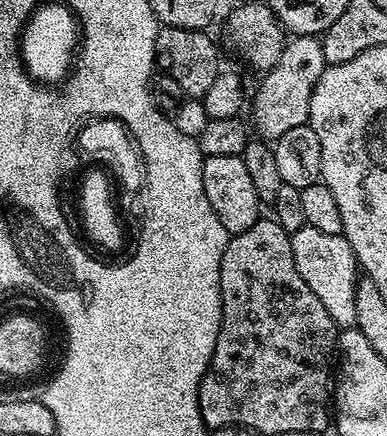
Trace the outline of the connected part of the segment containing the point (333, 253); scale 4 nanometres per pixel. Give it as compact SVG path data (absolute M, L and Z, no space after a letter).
M306 226L292 233L291 250L303 282L307 282L307 286L311 286L315 293L315 298L319 298L323 306L327 306L327 314L331 314L333 323L342 329L354 327L359 265L351 250L351 242L347 242L344 234L323 234L323 230Z

